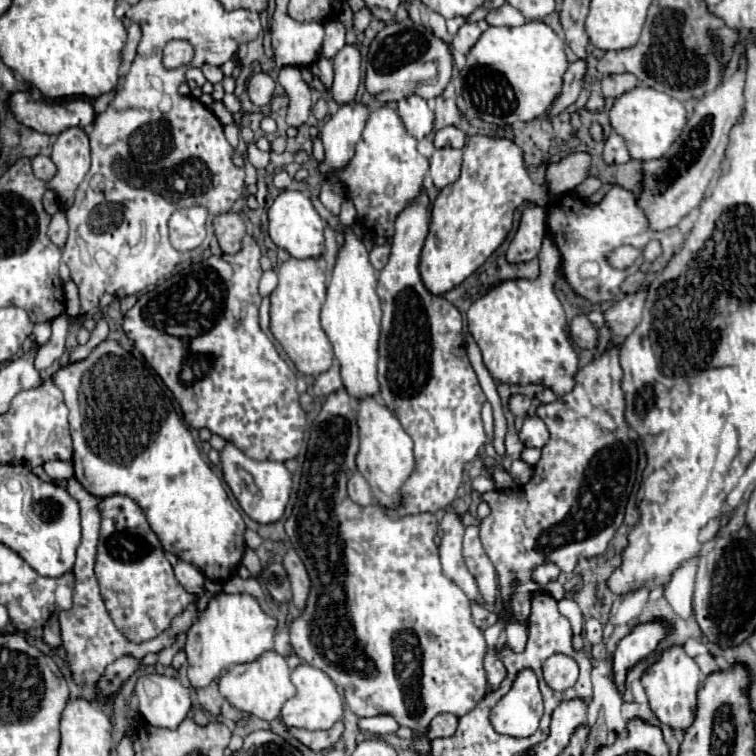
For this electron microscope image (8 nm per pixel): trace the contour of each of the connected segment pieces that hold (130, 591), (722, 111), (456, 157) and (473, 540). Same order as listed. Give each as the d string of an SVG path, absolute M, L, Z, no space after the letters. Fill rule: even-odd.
M109 496L101 502L101 530L99 530L99 546L97 546L97 560L95 560L95 576L101 586L101 596L107 606L107 612L113 624L131 640L145 642L159 636L163 630L171 628L175 616L183 614L185 608L197 602L197 594L187 592L175 578L171 562L165 558L161 542L157 534L149 528L145 514L141 508L127 496Z
M741 60L739 68L733 68L711 94L697 102L681 136L673 142L669 152L659 160L643 162L643 180L637 192L637 206L645 212L651 230L667 230L677 226L685 216L691 214L693 208L699 206L711 180L719 174L729 130L741 116L743 84L745 62Z
M439 148L431 156L431 178L437 188L445 188L447 184L459 178L463 162L463 150L455 148Z
M469 526L465 530L465 538L463 538L463 558L467 562L467 568L471 570L471 574L475 576L481 596L487 604L495 602L495 592L497 592L497 582L495 582L495 568L489 562L481 540L479 540L479 528Z

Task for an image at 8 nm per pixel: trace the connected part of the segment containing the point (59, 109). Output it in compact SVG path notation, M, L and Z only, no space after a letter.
M29 92L9 94L9 106L15 120L37 132L55 136L71 126L85 126L95 120L93 104L89 100L77 98L67 102L33 100Z

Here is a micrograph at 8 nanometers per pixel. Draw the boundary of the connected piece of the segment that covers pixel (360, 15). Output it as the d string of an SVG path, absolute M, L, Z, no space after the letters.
M366 8L355 12L353 24L351 24L351 28L347 30L347 44L355 44L355 42L357 42L357 36L365 32L365 28L369 26L369 22L371 22L372 18L371 12Z

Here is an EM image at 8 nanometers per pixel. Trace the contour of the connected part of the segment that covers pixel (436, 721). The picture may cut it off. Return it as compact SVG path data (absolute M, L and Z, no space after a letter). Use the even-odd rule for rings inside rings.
M439 714L439 716L433 718L433 722L431 722L429 736L431 736L431 738L453 736L455 730L457 730L457 716L453 716L453 714Z

